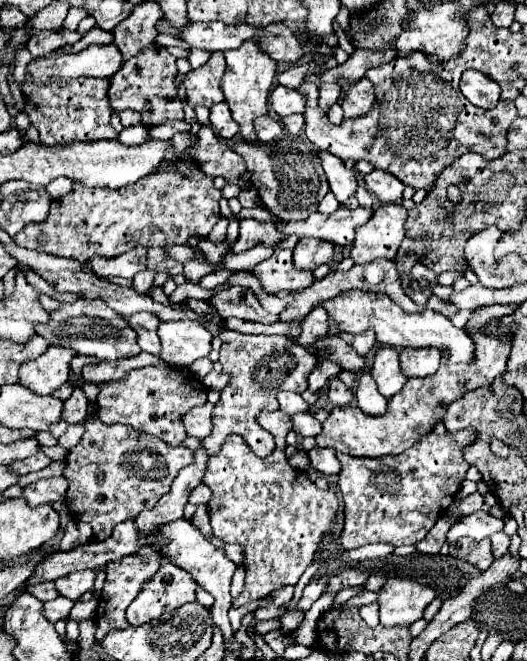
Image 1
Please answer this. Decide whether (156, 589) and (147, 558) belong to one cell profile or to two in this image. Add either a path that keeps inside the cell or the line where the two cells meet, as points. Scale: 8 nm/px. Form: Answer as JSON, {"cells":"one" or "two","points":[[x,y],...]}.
{"cells":"two","points":[[130,625],[126,617],[127,608],[135,599],[135,596],[142,590],[142,587],[150,581],[155,572],[159,571],[162,554]]}

